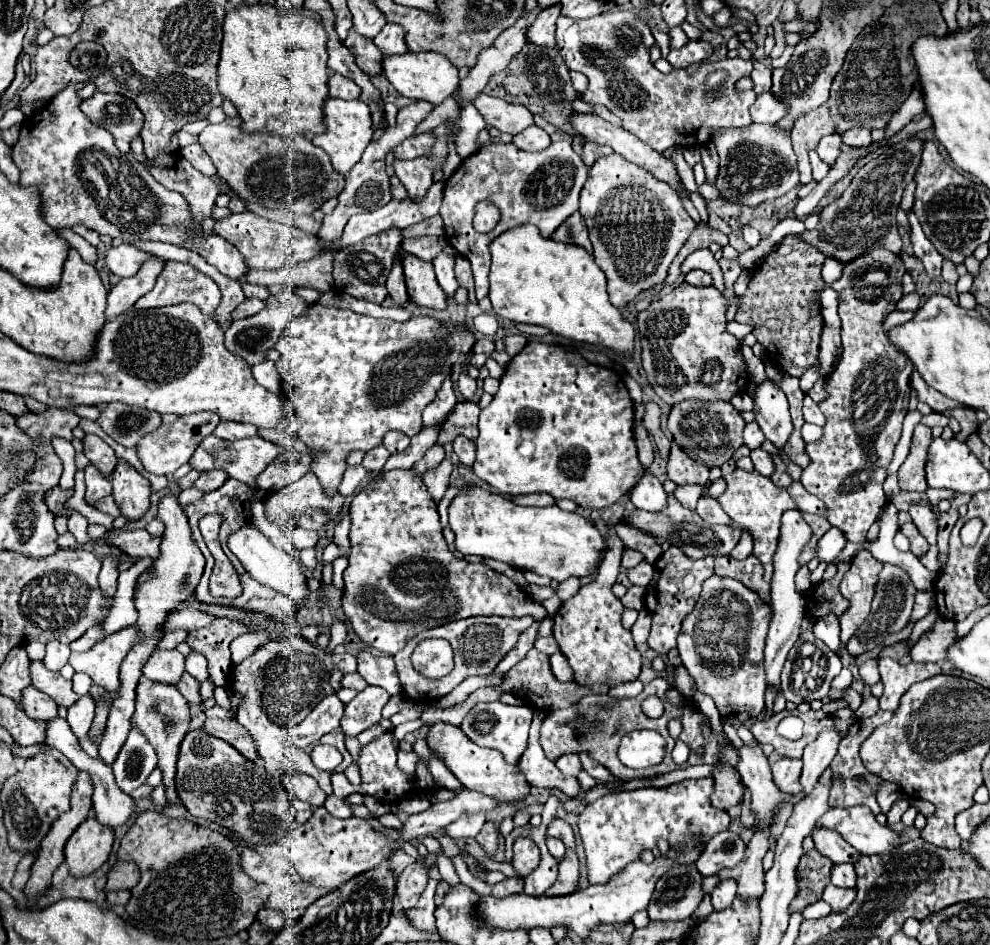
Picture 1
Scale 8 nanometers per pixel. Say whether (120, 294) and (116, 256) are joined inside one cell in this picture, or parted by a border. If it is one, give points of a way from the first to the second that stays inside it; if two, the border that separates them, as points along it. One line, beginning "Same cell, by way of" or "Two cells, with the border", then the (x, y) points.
Two cells, with the border (117, 279), (133, 277), (133, 275), (136, 275), (139, 272), (139, 269), (141, 269), (143, 263), (146, 263), (149, 259), (152, 259), (153, 257)

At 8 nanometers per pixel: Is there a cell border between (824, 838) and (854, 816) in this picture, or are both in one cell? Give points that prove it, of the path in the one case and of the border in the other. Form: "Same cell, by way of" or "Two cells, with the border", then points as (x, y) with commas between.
Two cells, with the border (816, 826), (828, 827), (838, 831), (843, 836), (843, 839), (851, 847), (854, 847), (860, 855)

